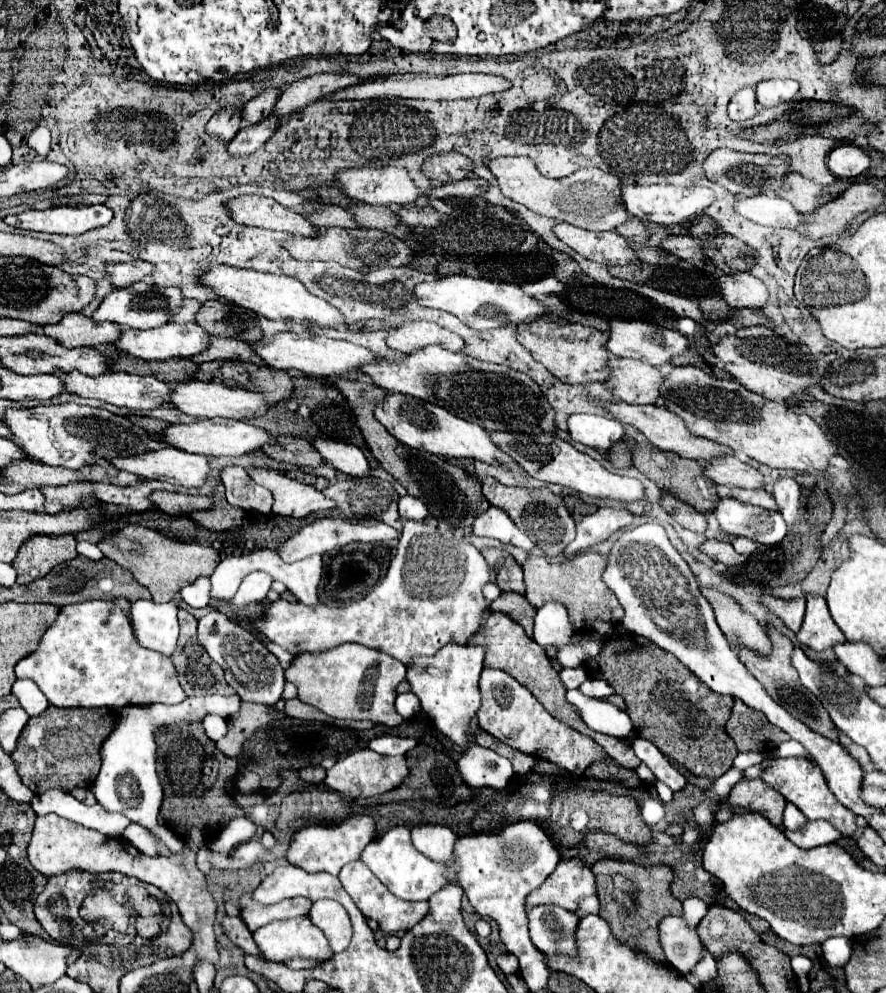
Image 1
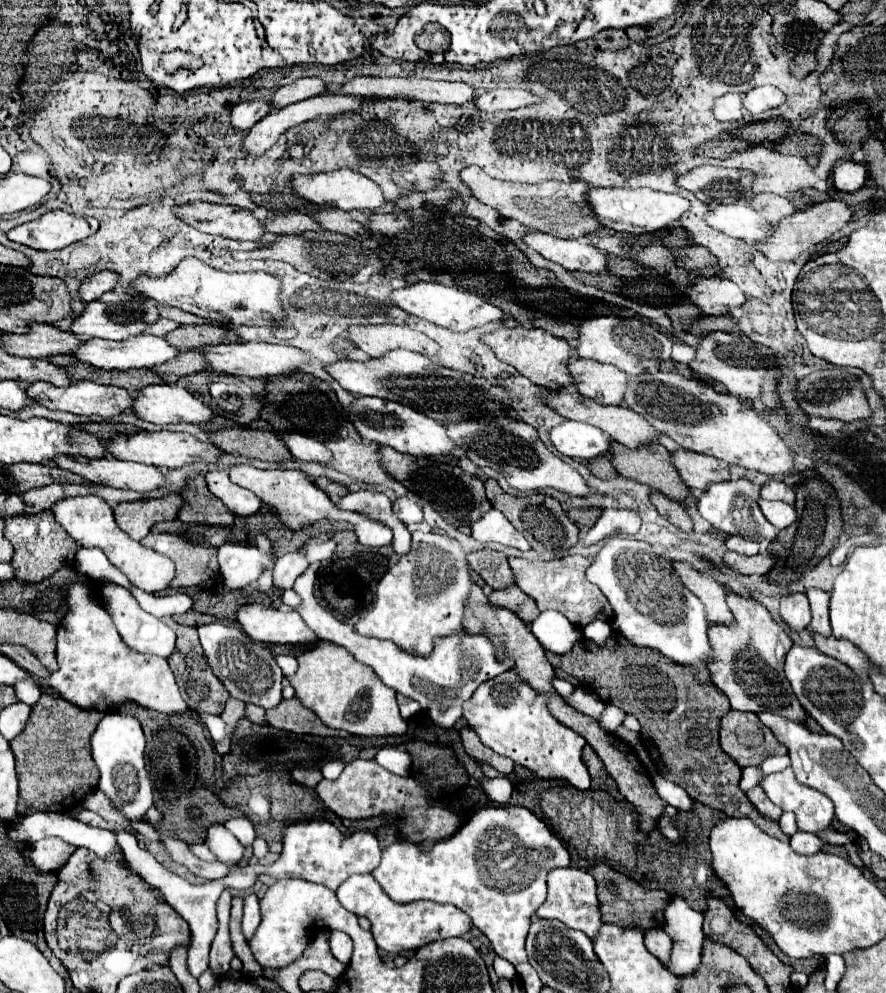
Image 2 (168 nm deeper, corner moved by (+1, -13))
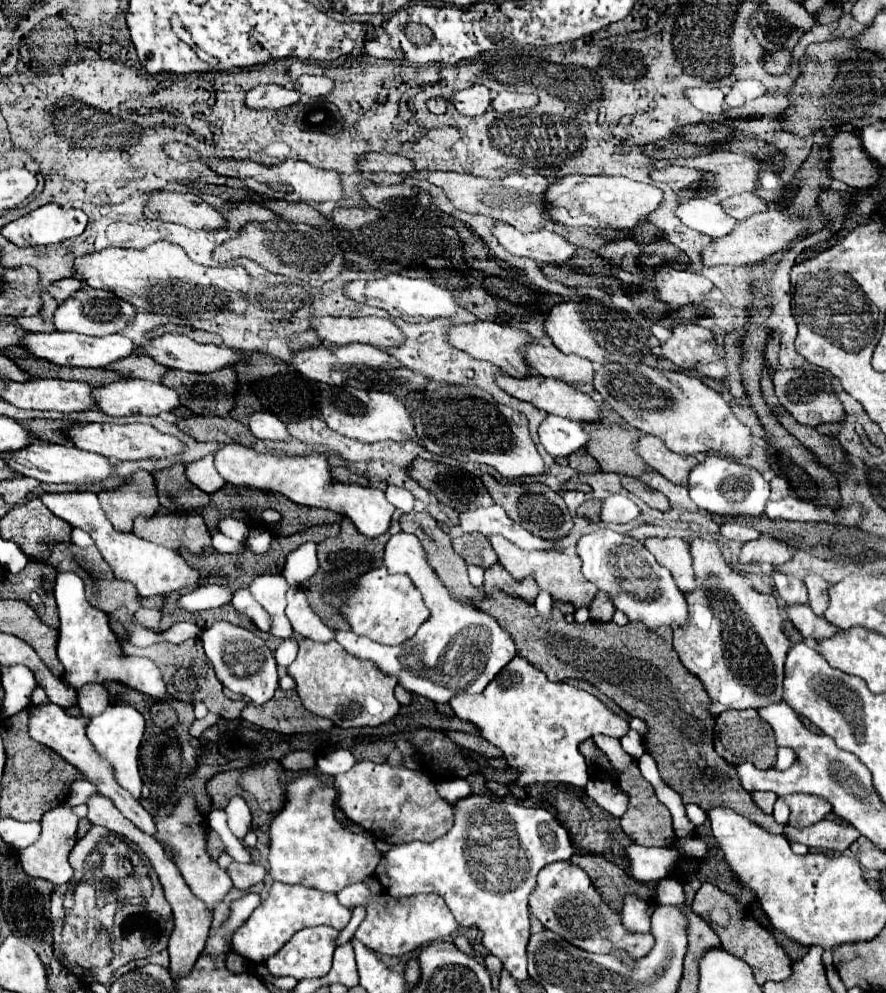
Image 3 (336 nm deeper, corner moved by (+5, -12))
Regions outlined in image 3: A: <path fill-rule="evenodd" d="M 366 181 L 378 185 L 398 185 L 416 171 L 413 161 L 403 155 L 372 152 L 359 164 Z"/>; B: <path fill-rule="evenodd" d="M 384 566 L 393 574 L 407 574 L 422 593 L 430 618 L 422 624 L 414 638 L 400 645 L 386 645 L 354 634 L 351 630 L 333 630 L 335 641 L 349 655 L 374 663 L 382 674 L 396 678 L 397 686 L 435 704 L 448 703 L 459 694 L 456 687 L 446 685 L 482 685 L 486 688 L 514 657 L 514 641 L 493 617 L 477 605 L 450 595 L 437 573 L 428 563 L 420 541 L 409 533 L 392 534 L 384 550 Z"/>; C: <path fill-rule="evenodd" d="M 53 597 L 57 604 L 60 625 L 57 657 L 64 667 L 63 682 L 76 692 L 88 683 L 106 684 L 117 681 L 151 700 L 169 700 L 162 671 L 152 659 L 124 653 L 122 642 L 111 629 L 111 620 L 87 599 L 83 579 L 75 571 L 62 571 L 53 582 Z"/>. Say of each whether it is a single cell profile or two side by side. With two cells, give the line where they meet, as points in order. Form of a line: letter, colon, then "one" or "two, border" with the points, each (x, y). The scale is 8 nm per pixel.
A: one
B: one
C: one

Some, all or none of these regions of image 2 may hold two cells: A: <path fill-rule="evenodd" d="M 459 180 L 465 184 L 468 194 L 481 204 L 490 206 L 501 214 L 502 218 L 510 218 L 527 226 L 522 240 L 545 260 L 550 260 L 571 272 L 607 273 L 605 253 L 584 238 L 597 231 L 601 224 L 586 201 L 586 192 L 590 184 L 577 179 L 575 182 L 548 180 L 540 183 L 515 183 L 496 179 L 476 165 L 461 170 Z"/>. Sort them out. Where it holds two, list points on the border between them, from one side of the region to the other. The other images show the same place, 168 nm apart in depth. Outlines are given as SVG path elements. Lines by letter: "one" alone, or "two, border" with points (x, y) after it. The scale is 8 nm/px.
A: two, border (527, 229), (539, 230), (558, 237), (575, 237), (583, 240)

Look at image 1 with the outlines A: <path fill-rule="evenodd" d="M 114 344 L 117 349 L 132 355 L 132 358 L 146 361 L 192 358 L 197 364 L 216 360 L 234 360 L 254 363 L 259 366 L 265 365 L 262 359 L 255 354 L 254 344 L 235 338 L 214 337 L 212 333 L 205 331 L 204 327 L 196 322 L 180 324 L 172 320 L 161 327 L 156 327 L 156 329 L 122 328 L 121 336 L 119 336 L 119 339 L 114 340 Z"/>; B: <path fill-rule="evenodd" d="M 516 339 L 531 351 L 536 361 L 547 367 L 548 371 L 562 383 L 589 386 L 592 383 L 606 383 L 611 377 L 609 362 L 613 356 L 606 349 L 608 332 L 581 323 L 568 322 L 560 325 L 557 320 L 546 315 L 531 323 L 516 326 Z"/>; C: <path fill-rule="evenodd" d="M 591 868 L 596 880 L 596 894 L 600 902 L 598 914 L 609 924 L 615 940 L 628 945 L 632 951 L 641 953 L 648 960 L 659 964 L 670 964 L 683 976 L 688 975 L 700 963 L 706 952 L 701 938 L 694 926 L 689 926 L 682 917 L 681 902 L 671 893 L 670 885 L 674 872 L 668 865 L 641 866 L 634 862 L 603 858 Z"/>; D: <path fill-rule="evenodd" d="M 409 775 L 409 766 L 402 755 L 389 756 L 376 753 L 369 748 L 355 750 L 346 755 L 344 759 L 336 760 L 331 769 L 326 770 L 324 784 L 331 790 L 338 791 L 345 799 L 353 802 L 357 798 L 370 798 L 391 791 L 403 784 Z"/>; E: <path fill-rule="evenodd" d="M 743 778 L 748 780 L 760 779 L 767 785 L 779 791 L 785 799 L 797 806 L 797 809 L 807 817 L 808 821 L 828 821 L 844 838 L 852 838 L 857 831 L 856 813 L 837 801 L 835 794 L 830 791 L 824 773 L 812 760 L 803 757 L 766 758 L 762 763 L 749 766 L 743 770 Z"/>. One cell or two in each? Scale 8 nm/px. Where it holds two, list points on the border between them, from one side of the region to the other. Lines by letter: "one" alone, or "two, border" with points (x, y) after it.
A: two, border (214, 338), (205, 350), (192, 358)
B: one
C: two, border (680, 915), (670, 914), (658, 924), (660, 946), (668, 963)
D: one
E: one

